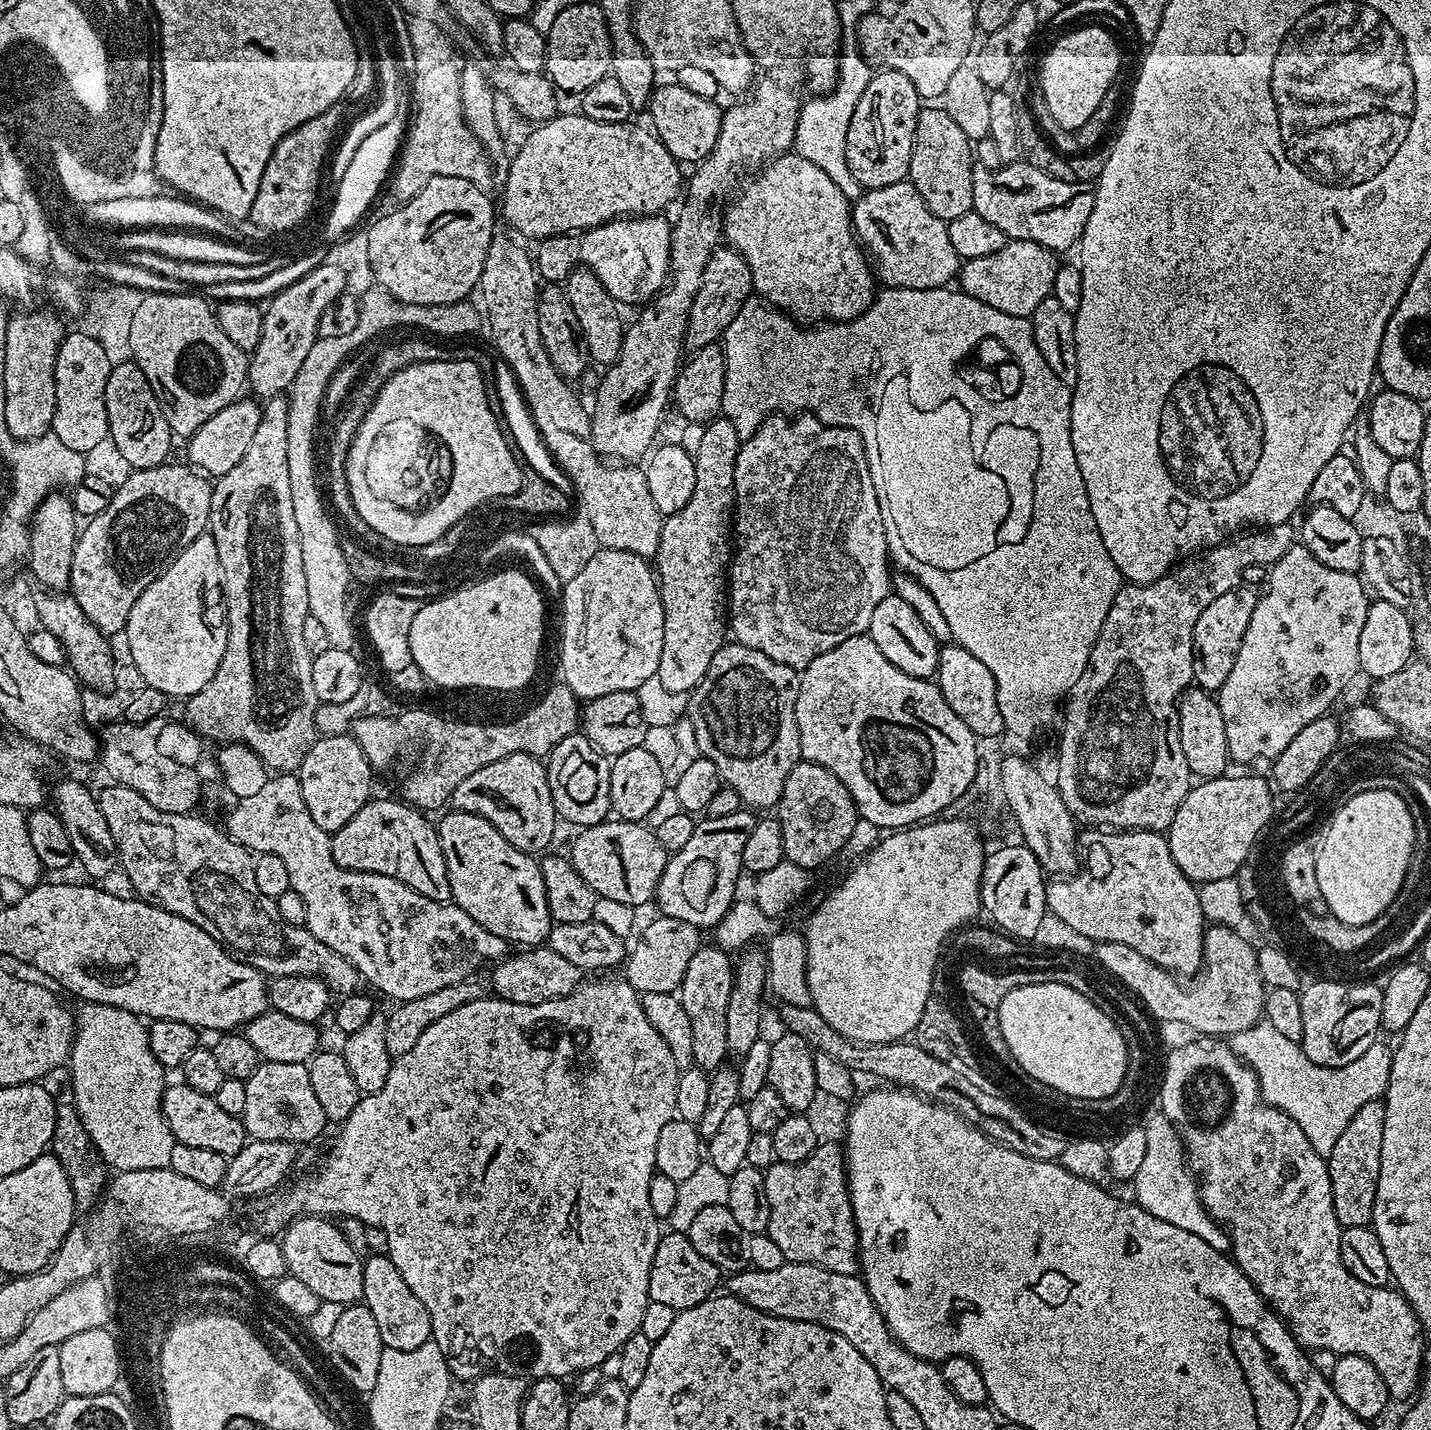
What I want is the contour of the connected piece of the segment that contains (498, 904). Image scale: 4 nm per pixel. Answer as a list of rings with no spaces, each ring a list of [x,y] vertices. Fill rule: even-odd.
[[[448,810],[438,820],[440,845],[446,858],[446,870],[450,878],[452,900],[478,926],[490,930],[490,934],[498,934],[498,938],[507,940],[509,945],[540,946],[547,941],[554,923],[550,914],[550,906],[546,902],[546,882],[542,882],[542,870],[535,855],[515,848],[486,818],[469,812]]]

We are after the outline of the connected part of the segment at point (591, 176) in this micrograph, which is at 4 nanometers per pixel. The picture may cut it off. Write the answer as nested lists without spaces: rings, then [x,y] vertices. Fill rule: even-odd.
[[[557,114],[533,128],[536,129],[525,138],[524,145],[511,157],[508,176],[502,182],[503,223],[505,220],[509,224],[507,227],[521,237],[547,238],[561,234],[576,234],[581,230],[597,228],[607,220],[619,220],[630,216],[655,216],[663,213],[663,208],[676,195],[681,195],[681,165],[656,137],[655,131],[647,127],[639,128],[636,122],[603,124],[579,114]]]

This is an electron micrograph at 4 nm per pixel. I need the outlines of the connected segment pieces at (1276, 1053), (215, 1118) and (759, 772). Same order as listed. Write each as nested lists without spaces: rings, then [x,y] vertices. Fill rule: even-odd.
[[[1266,1022],[1235,1032],[1230,1045],[1235,1056],[1243,1060],[1258,1078],[1264,1103],[1294,1118],[1294,1122],[1302,1126],[1306,1138],[1310,1138],[1310,1146],[1325,1158],[1330,1150],[1334,1150],[1334,1142],[1342,1138],[1342,1130],[1346,1130],[1350,1118],[1354,1118],[1366,1102],[1379,1100],[1388,1091],[1393,1049],[1383,1042],[1372,1044],[1362,1058],[1337,1068],[1310,1062],[1297,1041],[1284,1037]]]
[[[169,1083],[160,1099],[160,1108],[172,1131],[173,1141],[186,1146],[202,1146],[205,1150],[218,1150],[218,1154],[229,1158],[238,1155],[246,1143],[244,1121],[239,1116],[225,1114],[218,1107],[215,1096],[198,1094],[190,1085]]]
[[[728,642],[716,651],[710,670],[691,693],[686,716],[693,722],[698,750],[714,762],[716,775],[738,790],[749,809],[775,809],[790,770],[802,758],[796,717],[799,689],[797,669],[782,666],[750,646]]]

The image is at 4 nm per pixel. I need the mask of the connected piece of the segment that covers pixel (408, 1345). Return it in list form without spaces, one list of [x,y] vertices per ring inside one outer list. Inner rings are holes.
[[[369,1255],[364,1260],[362,1270],[362,1303],[374,1314],[375,1324],[385,1348],[390,1350],[418,1350],[427,1340],[432,1339],[430,1314],[422,1302],[414,1295],[414,1290],[406,1286],[398,1266],[388,1255]]]

